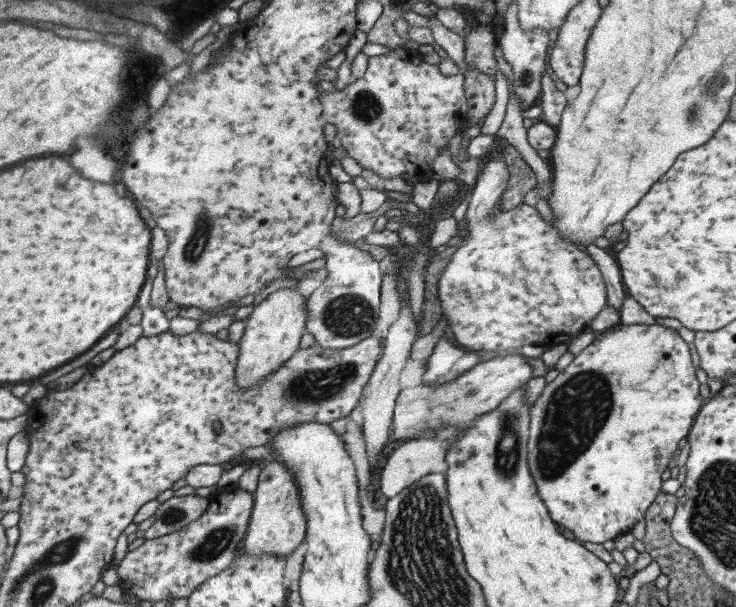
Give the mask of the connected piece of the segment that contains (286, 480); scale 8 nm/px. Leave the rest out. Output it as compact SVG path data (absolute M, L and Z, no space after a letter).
M270 460L261 470L253 495L254 506L241 546L247 550L248 554L254 556L261 556L261 554L290 556L305 540L306 517L301 511L299 488L287 466L283 462Z

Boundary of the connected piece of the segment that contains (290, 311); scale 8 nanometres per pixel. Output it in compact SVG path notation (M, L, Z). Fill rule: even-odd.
M282 289L272 293L247 316L248 322L239 340L236 363L236 383L242 389L260 385L268 374L276 372L299 349L300 338L307 332L307 300L295 289Z

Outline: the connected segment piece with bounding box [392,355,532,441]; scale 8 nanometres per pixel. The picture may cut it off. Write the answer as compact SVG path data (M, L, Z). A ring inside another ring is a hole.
M522 355L486 357L470 370L442 386L418 384L415 388L404 388L395 402L392 434L398 440L412 440L426 432L437 432L443 426L469 427L479 417L493 411L516 388L522 388L532 379L532 367Z

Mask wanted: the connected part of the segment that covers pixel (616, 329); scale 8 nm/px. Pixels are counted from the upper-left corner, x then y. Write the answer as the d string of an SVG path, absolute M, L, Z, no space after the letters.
M630 324L616 325L601 331L598 338L575 356L575 360L561 370L560 375L547 384L544 392L531 406L530 428L528 441L528 464L530 472L536 483L542 502L548 509L550 519L556 525L562 525L574 534L579 542L593 542L602 544L606 540L614 540L617 536L629 532L640 520L645 519L645 514L650 505L655 501L662 486L662 472L666 470L678 444L686 438L692 428L695 416L705 403L700 397L700 384L697 380L697 371L690 359L688 343L678 335L678 330L670 330L658 324Z

